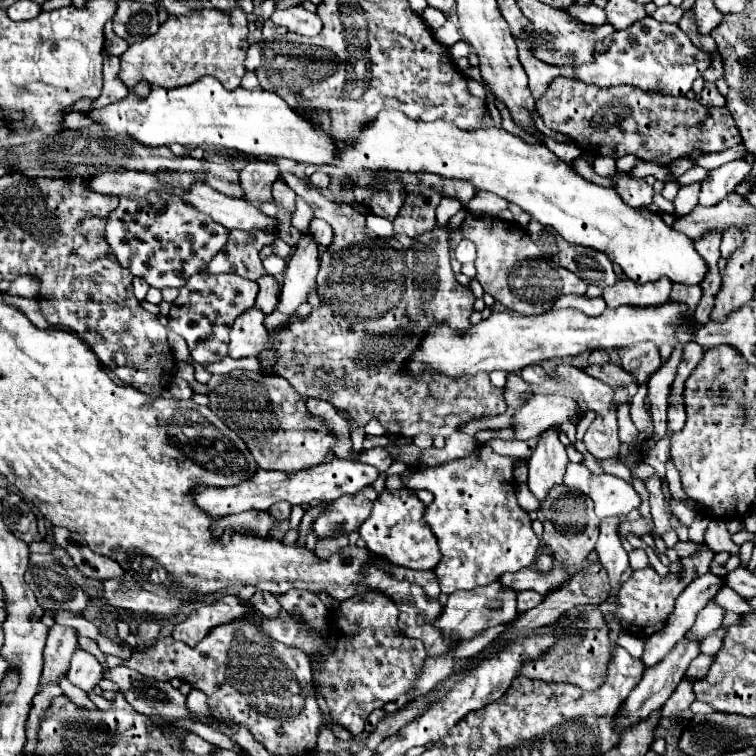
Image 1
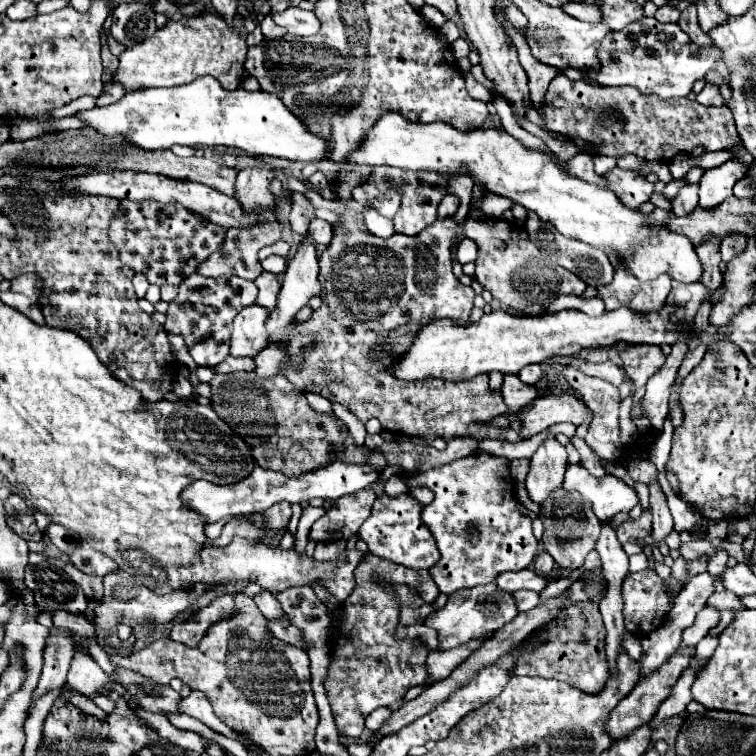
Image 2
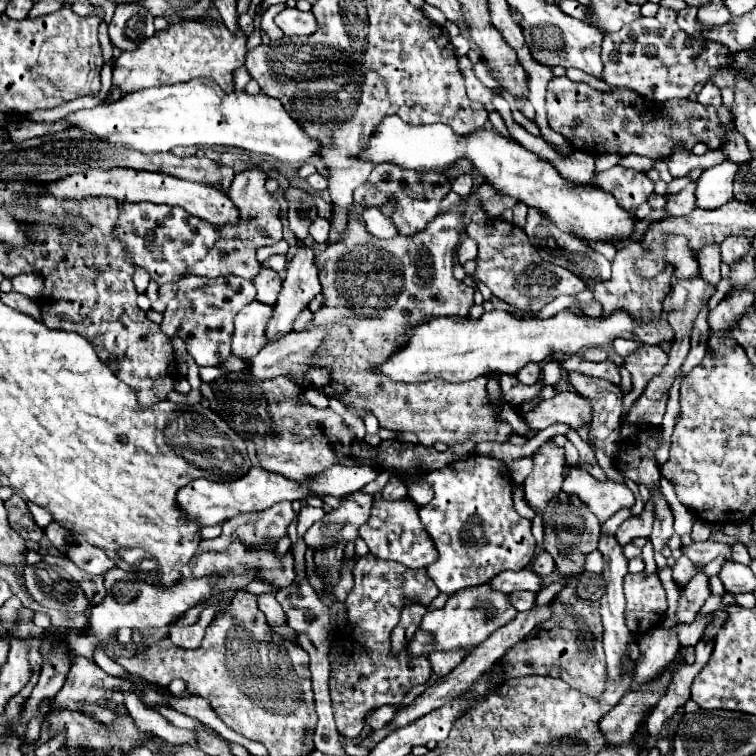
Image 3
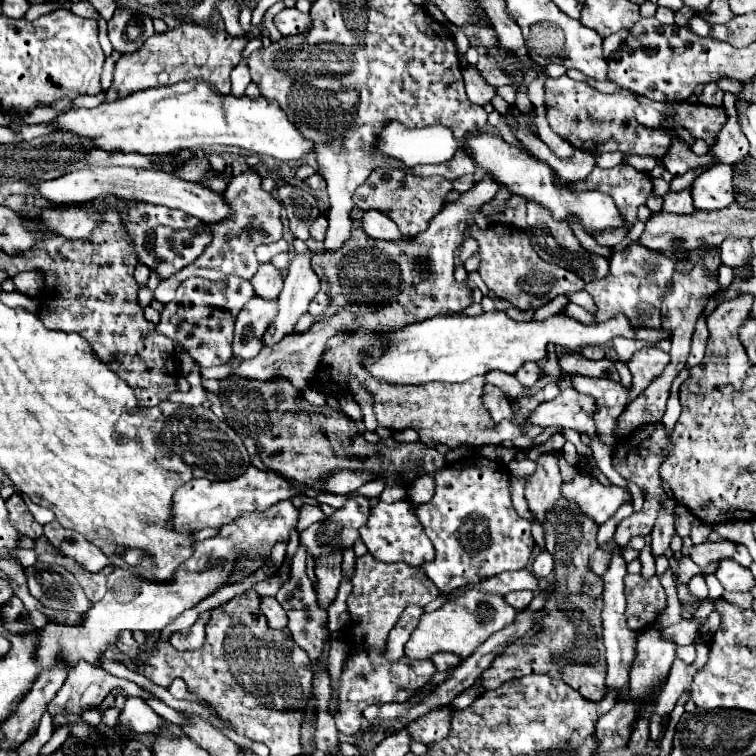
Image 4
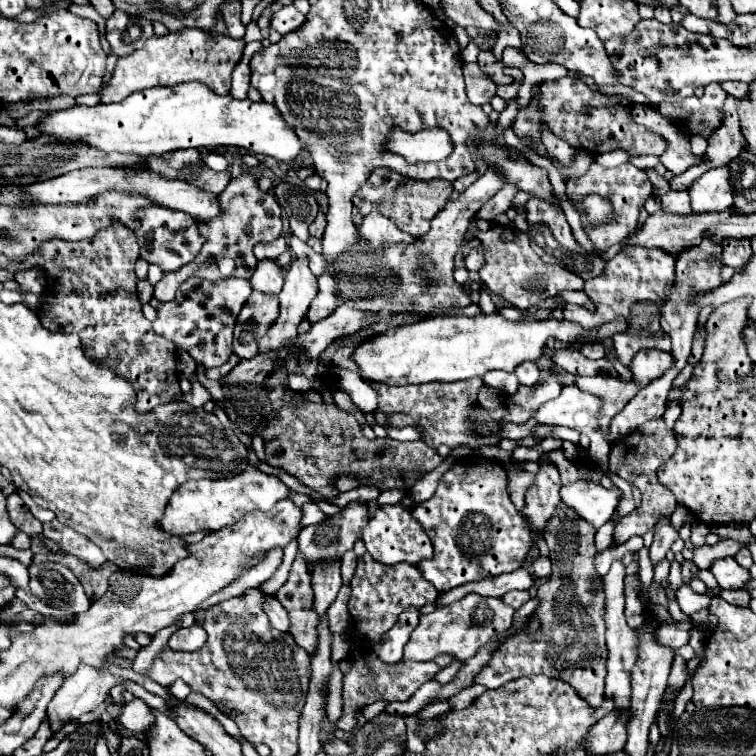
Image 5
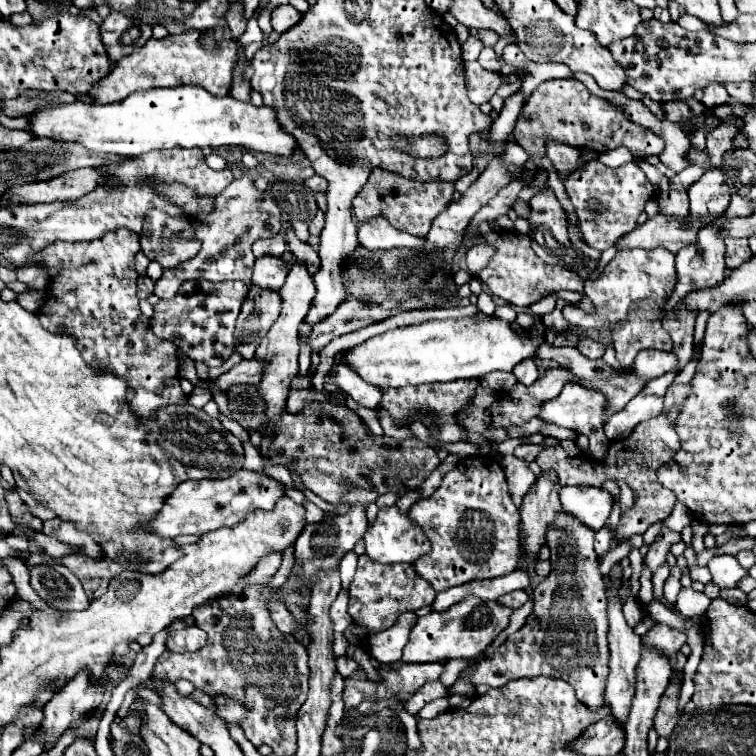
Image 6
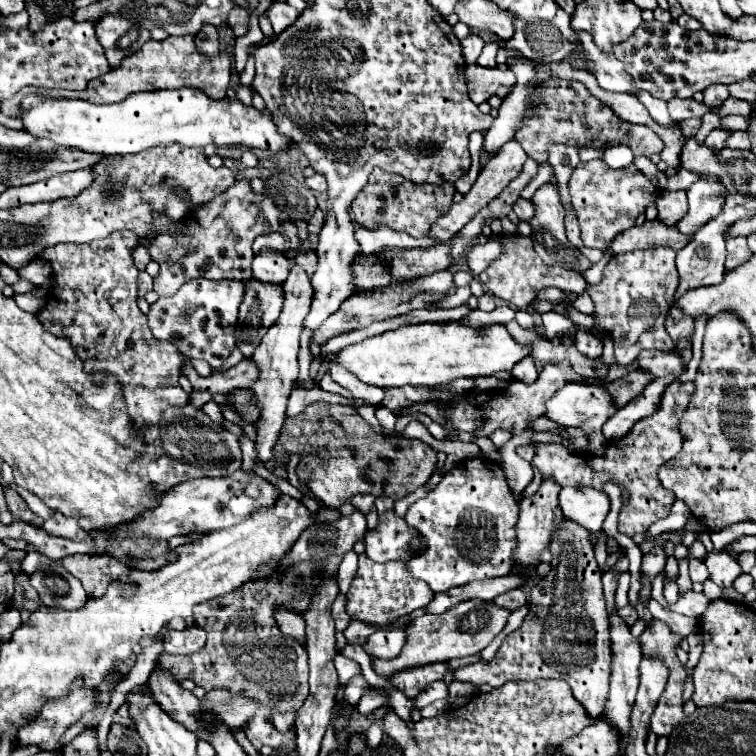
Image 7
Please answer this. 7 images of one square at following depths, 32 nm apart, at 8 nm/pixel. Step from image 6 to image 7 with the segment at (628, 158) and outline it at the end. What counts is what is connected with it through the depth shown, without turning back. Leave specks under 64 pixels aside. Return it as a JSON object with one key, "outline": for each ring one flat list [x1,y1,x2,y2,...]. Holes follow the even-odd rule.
{"outline":[[616,144,616,146,610,146,604,150,604,162,612,168,628,166,628,164,632,164,632,158,634,158,634,154,632,154,630,146,626,146,626,144]]}

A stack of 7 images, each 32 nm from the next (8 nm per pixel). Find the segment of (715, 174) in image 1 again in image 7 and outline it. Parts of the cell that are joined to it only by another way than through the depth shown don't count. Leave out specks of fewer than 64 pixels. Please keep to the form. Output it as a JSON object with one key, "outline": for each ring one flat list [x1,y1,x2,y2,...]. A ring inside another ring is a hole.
{"outline":[[716,178,698,180,688,188,688,214,676,224,682,234,696,234,708,220,716,218,722,210,724,186]]}

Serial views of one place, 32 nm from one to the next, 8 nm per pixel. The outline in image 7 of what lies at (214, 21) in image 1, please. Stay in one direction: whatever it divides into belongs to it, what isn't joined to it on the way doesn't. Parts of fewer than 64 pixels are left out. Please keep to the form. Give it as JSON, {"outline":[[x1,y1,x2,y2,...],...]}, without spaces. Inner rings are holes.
{"outline":[[176,36,166,38,162,42,148,40,136,54,124,58,118,70,110,70,108,74,88,82,86,90,70,92,72,98,82,98,92,104,108,104,122,102,126,96,142,90,174,90,174,88,196,88,206,92,214,100,222,100,230,82,230,66,232,52,220,50,218,56,204,56,194,46,194,36]]}

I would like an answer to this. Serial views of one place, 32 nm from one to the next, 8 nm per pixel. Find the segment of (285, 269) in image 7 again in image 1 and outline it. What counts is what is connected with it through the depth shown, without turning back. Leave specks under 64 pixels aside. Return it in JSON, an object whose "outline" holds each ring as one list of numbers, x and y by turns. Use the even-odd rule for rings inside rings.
{"outline":[[264,274,256,282,260,286,260,292,258,292,258,298,256,298,256,308,264,310,264,314,272,314,272,310,276,308,276,302,278,302,280,284,276,282,276,278,272,274]]}

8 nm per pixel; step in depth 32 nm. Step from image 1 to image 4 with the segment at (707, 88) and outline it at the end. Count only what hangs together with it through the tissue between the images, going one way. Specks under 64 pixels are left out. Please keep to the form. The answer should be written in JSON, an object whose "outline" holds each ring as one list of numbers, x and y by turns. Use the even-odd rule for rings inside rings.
{"outline":[[710,82,708,86,704,86,704,92,698,96,698,100,702,104,708,104,708,106,722,106,722,98,724,98,724,92,720,90,720,86,716,82]]}

